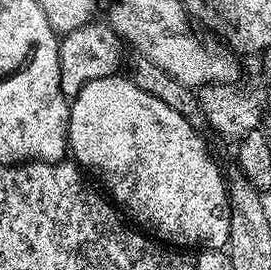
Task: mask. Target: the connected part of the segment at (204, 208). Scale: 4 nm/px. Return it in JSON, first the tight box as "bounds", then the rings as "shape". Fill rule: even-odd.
{"bounds":[67,73,229,250],"shape":[[[116,73],[89,81],[70,100],[67,142],[70,154],[75,154],[74,162],[92,176],[95,174],[104,183],[106,194],[125,212],[126,218],[154,238],[179,249],[224,250],[229,241],[229,201],[224,176],[219,176],[214,157],[207,152],[202,137],[180,108],[165,105],[165,101],[157,101],[157,97],[149,97],[145,89],[137,89],[130,78],[123,76],[122,79],[121,76]]]}

